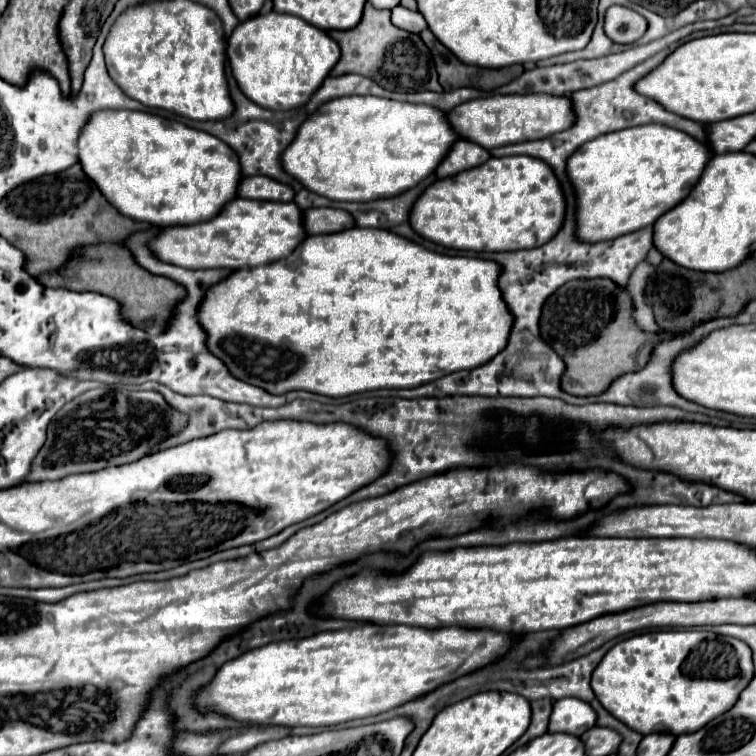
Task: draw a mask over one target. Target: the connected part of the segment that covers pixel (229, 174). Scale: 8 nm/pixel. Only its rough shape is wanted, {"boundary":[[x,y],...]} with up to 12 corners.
{"boundary":[[94,112],[84,172],[120,214],[212,220],[228,144],[148,112]]}

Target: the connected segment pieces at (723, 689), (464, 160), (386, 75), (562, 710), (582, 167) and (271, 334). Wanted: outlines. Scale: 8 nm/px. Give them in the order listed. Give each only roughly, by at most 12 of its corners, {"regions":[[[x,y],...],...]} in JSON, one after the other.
{"regions":[[[656,630],[614,644],[600,704],[640,734],[680,736],[752,678],[742,640]],[[462,138],[436,168],[452,178],[490,160],[488,150]],[[366,4],[330,76],[362,74],[394,92],[442,92],[418,34]],[[578,698],[554,702],[548,732],[584,734],[596,712]],[[664,124],[568,158],[578,238],[654,224],[690,194],[708,144]],[[308,236],[208,288],[270,394],[414,388],[508,344],[492,260]]]}

